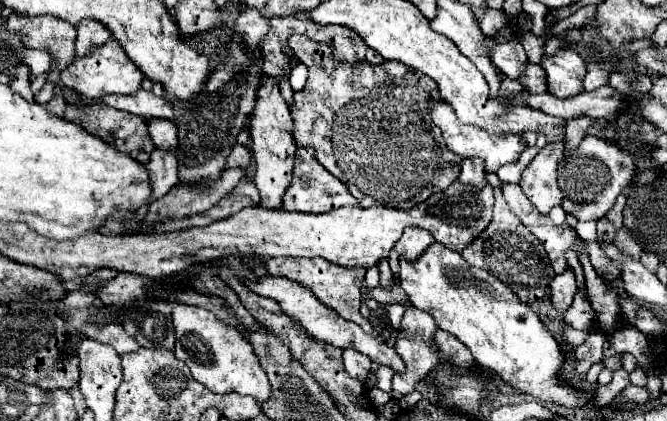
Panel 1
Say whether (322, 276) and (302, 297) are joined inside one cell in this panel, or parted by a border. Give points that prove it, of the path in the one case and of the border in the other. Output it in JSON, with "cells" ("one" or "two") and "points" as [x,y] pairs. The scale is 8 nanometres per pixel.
{"cells":"two","points":[[269,273],[272,276],[288,278],[292,282],[305,286],[324,306],[332,309],[333,313],[350,322],[359,324],[368,334],[375,337]]}

